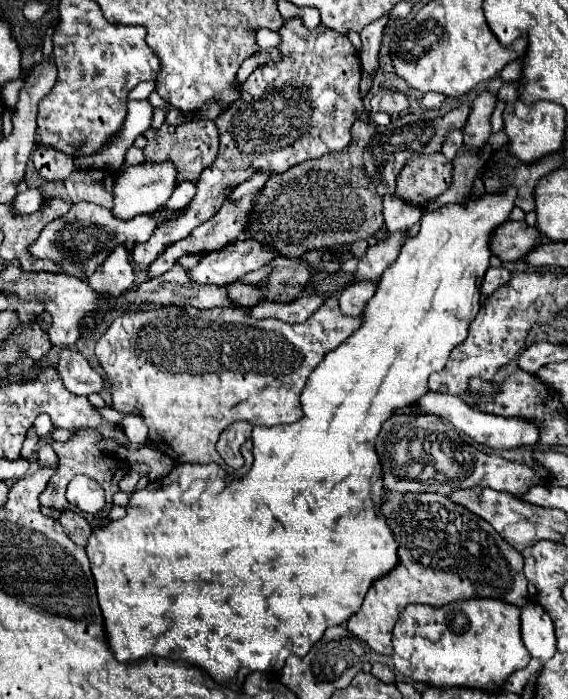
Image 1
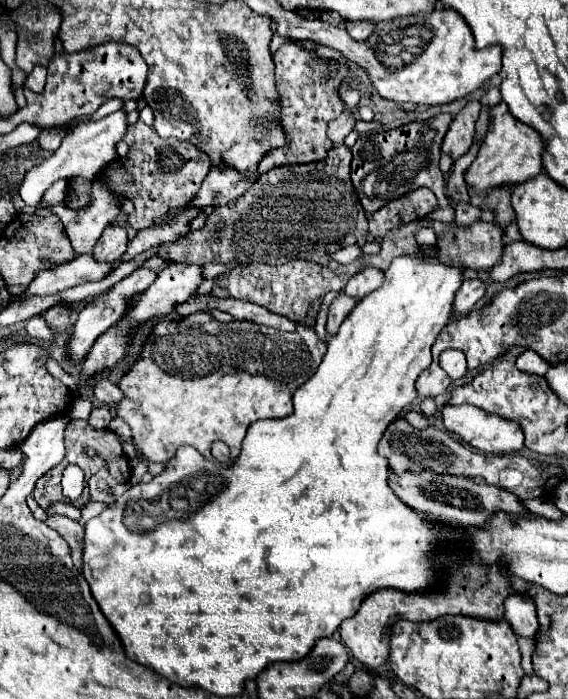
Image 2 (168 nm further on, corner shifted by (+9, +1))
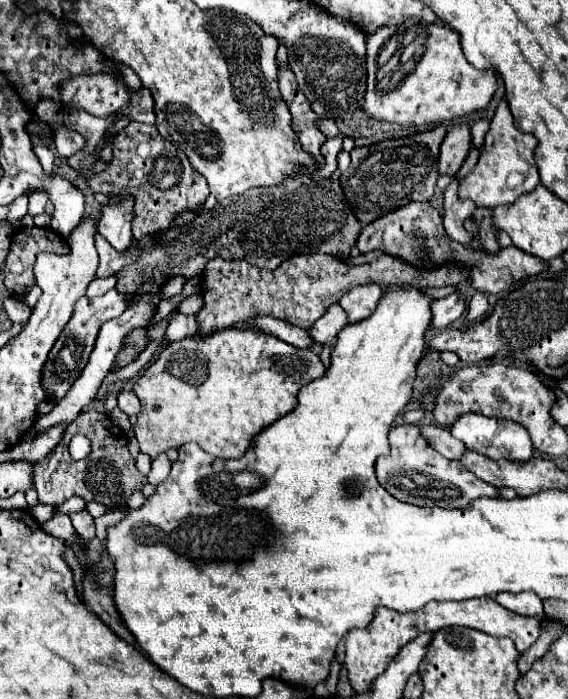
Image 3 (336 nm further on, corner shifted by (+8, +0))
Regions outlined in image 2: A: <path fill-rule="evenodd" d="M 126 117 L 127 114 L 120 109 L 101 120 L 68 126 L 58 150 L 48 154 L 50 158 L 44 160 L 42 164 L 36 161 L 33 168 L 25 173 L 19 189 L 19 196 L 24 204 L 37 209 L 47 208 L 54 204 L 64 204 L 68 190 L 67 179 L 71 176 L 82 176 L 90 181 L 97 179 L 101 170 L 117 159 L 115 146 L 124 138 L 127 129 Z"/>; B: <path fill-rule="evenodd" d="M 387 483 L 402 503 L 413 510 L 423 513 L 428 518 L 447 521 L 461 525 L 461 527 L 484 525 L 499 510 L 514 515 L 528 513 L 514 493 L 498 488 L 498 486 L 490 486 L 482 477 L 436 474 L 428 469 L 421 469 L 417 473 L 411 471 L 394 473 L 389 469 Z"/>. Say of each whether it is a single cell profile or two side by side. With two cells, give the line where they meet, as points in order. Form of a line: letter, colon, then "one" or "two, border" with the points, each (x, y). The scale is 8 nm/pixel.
A: two, border (66, 179), (60, 178), (54, 181), (43, 192), (36, 206)
B: one

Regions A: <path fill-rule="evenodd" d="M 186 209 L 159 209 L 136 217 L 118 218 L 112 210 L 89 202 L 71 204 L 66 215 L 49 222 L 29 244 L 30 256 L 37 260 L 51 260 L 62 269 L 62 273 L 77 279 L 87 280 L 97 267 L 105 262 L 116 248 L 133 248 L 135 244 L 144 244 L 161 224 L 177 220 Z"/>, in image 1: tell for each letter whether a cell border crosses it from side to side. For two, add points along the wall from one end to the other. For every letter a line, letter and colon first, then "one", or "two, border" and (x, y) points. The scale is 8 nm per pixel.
A: one

